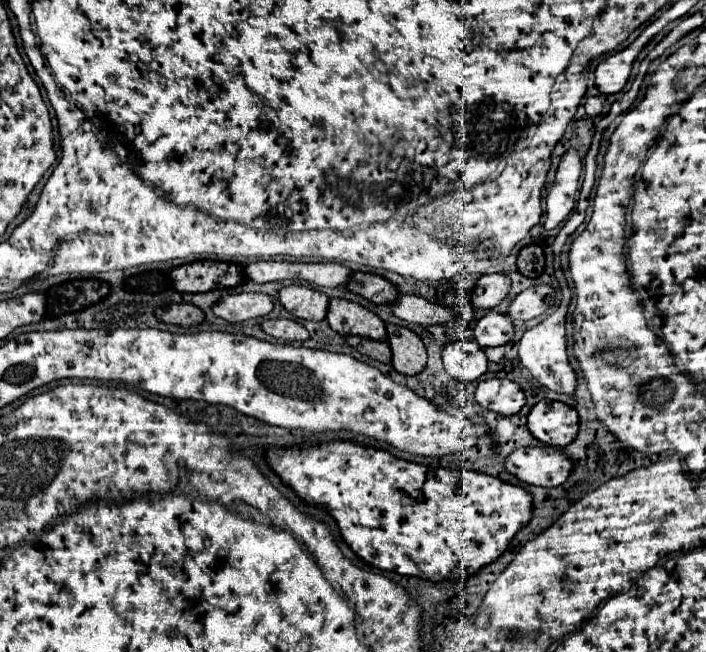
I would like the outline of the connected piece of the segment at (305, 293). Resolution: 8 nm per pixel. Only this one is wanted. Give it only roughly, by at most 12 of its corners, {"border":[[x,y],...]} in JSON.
{"border":[[304,285],[278,291],[298,319],[322,321],[328,297]]}

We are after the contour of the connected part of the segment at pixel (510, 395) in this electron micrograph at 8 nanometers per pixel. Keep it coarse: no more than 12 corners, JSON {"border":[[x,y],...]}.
{"border":[[498,377],[480,381],[474,399],[498,415],[524,405],[520,385]]}

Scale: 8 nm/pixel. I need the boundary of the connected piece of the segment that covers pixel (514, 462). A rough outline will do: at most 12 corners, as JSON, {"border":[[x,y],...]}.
{"border":[[554,447],[514,449],[504,467],[522,483],[558,487],[572,471]]}

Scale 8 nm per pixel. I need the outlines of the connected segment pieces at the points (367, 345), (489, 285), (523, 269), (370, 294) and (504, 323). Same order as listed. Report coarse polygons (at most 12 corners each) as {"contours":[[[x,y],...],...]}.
{"contours":[[[348,335],[358,353],[388,363],[392,357],[386,341]],[[504,273],[482,275],[472,291],[472,307],[492,309],[510,291]],[[526,245],[518,253],[518,271],[538,277],[544,271],[540,245]],[[352,273],[346,289],[376,303],[390,303],[398,291],[372,273]],[[486,313],[474,323],[480,347],[498,347],[512,339],[512,321]]]}

